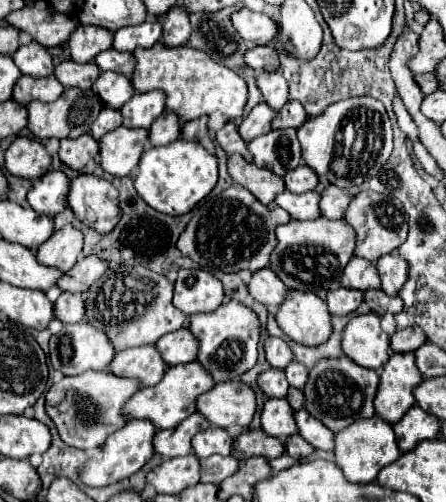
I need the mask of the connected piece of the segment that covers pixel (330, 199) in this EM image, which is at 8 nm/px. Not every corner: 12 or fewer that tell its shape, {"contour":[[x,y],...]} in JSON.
{"contour":[[327,185],[319,201],[321,215],[343,219],[351,197]]}

